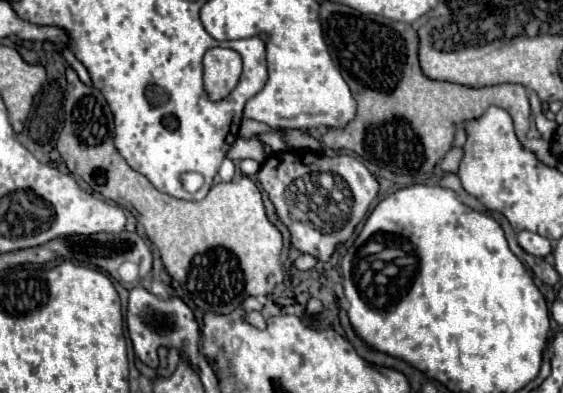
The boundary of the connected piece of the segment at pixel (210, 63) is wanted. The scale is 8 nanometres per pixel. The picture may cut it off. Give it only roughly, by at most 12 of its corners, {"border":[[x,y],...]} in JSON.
{"border":[[215,47],[202,64],[204,90],[224,100],[240,80],[240,55]]}

